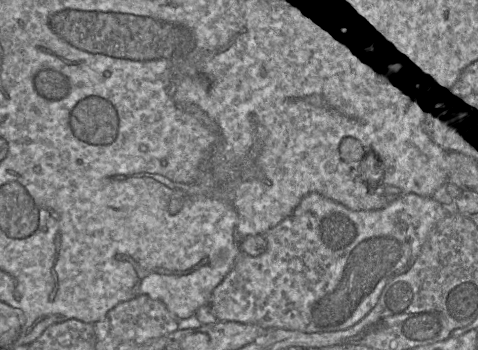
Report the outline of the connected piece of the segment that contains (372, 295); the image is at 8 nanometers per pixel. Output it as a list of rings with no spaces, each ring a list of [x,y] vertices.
[[[310,193],[301,200],[289,217],[266,234],[261,234],[267,239],[267,248],[263,254],[252,257],[241,251],[231,271],[213,290],[209,304],[219,322],[235,321],[256,324],[264,329],[287,329],[305,333],[346,330],[360,322],[376,306],[383,289],[392,279],[412,267],[430,233],[441,220],[451,215],[446,206],[449,205],[443,205],[431,197],[406,194],[382,209],[353,210],[319,193]]]

